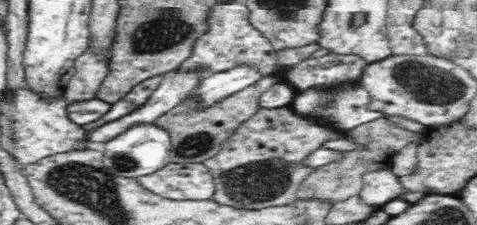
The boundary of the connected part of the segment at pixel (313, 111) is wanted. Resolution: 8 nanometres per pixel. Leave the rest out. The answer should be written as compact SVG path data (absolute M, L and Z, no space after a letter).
M356 84L341 86L340 88L332 90L308 90L301 93L298 92L290 108L300 116L347 132L356 128L356 126L360 126L360 124L367 124L368 122L372 122L372 120L385 117L384 113L370 109L370 99L368 91L361 85Z

